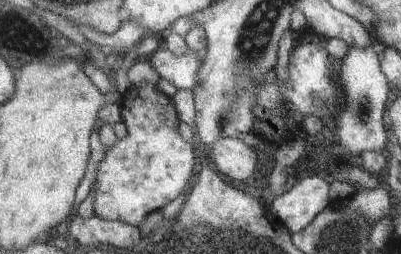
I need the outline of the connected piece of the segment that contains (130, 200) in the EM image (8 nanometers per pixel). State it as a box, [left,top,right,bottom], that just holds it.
[94,84,198,227]

